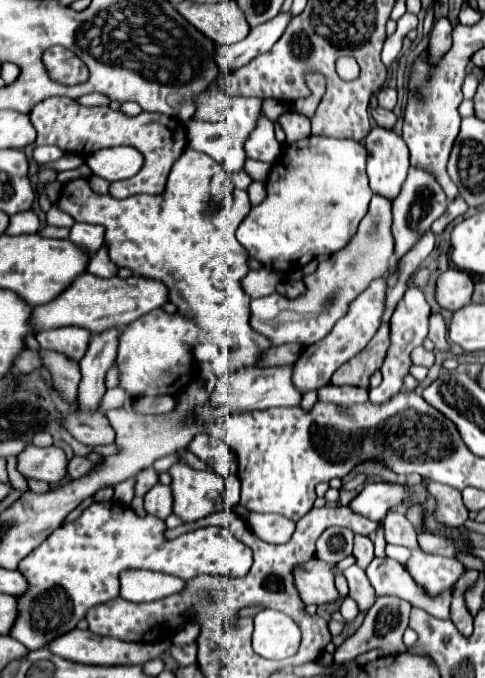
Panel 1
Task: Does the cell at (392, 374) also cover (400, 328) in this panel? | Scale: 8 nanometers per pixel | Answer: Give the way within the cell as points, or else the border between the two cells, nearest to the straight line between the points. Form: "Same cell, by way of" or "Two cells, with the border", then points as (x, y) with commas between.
Same cell, by way of (393, 351)

